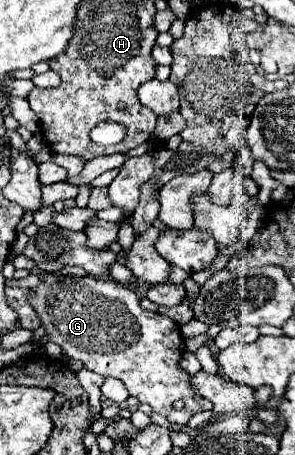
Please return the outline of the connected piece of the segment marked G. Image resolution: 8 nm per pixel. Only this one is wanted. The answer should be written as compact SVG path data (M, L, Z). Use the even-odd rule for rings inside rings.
M38 273L38 277L42 283L32 289L30 305L38 313L40 325L46 329L48 341L60 345L70 359L82 361L86 369L98 375L120 379L132 397L136 397L140 403L150 405L156 413L164 415L174 425L186 425L192 415L212 409L210 401L202 399L202 395L198 397L198 393L190 387L190 373L180 369L184 339L180 327L172 319L154 311L144 311L134 291L110 279L94 279L92 275L68 277L60 273ZM176 401L184 401L184 407L174 409Z

